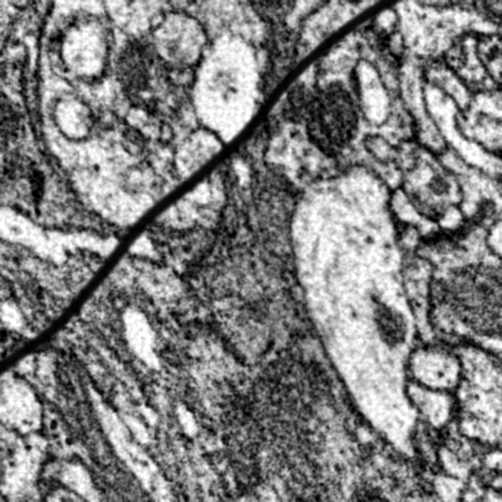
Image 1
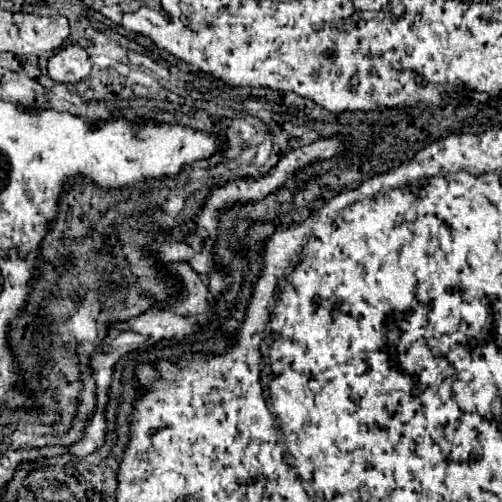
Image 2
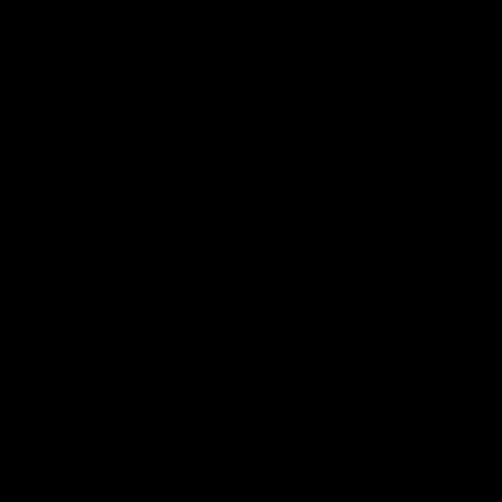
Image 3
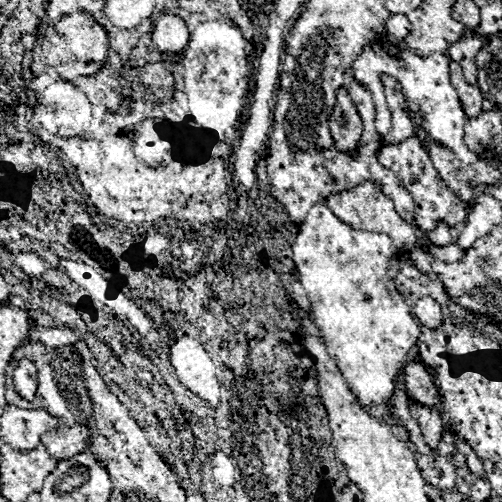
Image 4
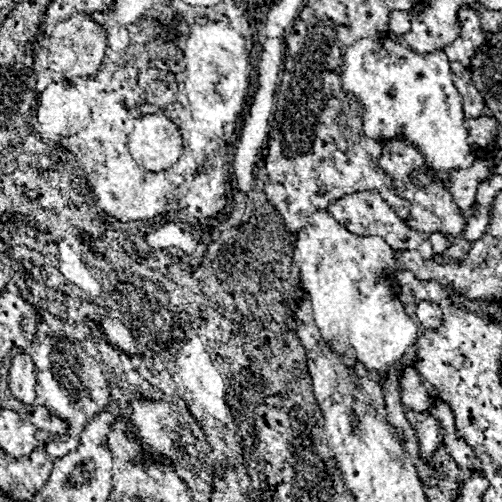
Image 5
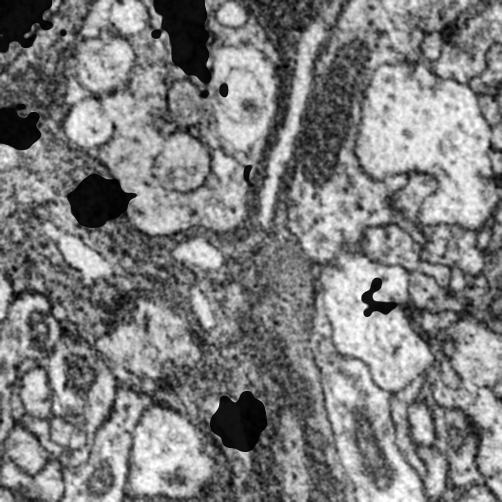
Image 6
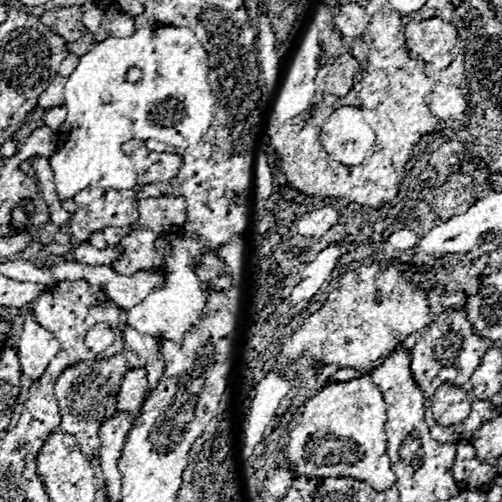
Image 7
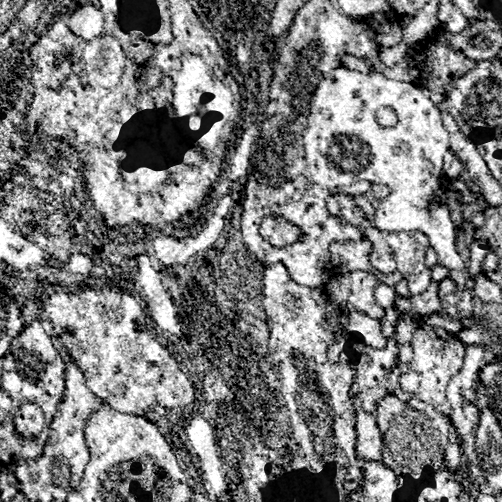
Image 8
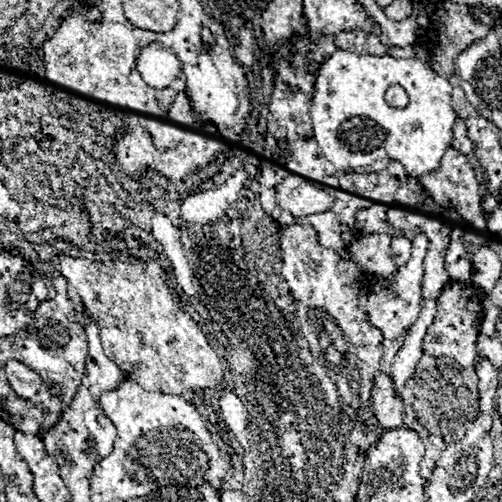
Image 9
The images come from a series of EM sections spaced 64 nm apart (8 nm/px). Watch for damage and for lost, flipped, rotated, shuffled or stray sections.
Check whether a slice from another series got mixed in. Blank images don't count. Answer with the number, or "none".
2

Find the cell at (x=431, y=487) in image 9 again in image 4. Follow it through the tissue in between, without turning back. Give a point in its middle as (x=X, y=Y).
(x=478, y=492)

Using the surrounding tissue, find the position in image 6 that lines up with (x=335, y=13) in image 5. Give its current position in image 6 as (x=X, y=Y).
(x=366, y=39)

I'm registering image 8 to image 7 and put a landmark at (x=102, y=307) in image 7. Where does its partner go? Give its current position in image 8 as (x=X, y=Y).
(x=406, y=351)

